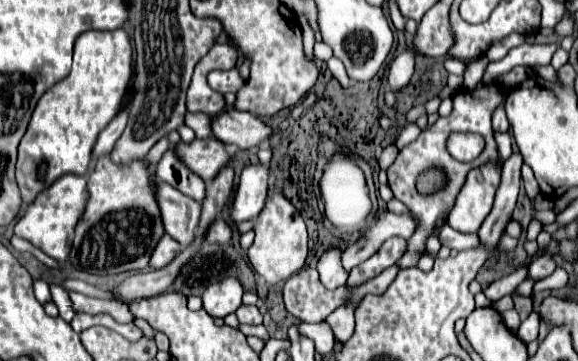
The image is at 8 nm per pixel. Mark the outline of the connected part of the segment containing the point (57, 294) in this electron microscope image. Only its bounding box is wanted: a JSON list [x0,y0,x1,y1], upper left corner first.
[50,285,74,323]

